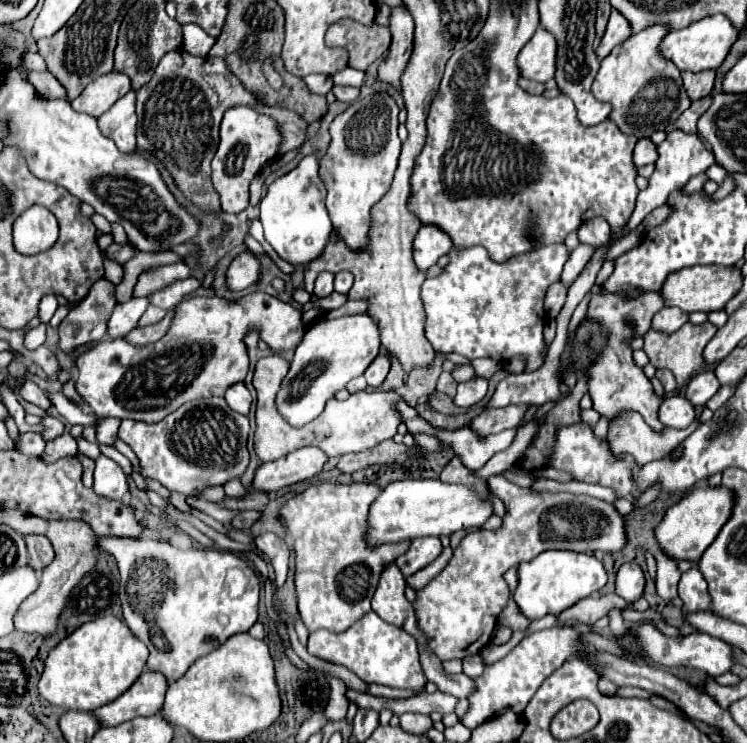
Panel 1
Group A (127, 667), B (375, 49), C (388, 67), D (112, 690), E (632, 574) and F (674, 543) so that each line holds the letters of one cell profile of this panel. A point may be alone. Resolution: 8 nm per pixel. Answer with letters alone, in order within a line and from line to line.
A D
B
C
E
F

